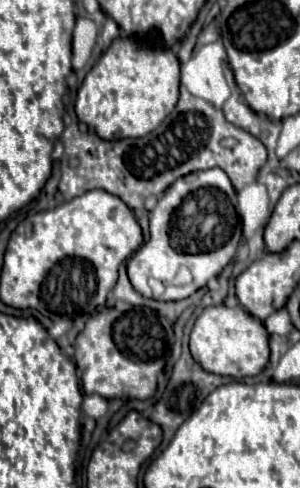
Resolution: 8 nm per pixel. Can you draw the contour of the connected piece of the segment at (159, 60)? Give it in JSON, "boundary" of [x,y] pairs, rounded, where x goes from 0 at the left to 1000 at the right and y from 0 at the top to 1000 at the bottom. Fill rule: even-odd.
{"boundary":[[[393,76],[300,141],[253,195],[253,236],[333,285],[480,281],[587,219],[600,129],[560,100],[500,100],[453,76]]]}

